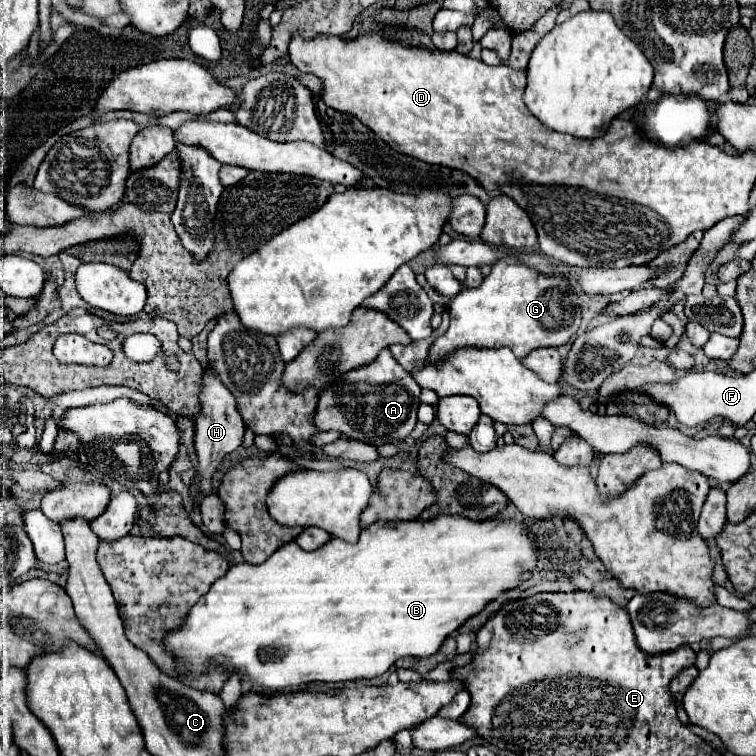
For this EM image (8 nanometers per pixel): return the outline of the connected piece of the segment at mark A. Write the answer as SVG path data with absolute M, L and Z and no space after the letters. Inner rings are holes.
M384 349L368 367L364 365L356 371L350 371L348 375L342 375L338 383L322 391L314 423L322 431L334 429L350 439L358 439L370 445L398 443L412 433L416 425L418 405L420 385L394 361L392 353ZM358 385L366 385L364 391Z

